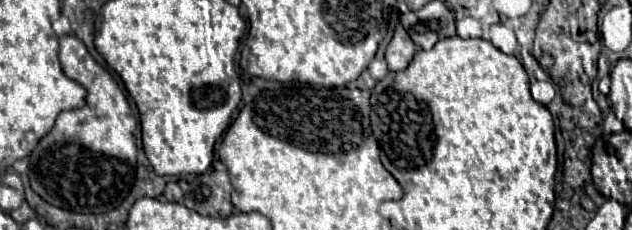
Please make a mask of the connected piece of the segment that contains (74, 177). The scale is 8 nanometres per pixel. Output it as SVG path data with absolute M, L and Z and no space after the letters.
M76 36L60 38L60 64L62 72L86 88L86 108L62 112L56 118L54 128L38 142L34 152L30 154L30 186L32 190L44 198L48 204L58 206L62 210L72 210L80 214L100 214L114 210L130 192L136 174L136 142L134 128L136 118L130 110L130 104L112 76L94 62L88 54L82 40Z

